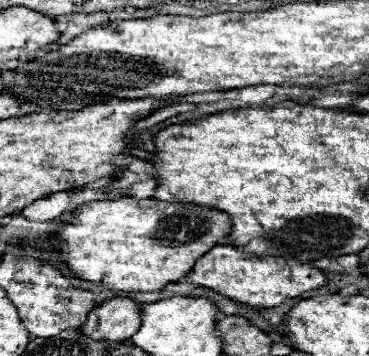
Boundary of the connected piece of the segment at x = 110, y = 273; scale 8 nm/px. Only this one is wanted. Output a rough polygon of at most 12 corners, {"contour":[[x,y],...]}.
{"contour":[[85,203],[57,231],[73,277],[161,291],[229,235],[199,205]]}

